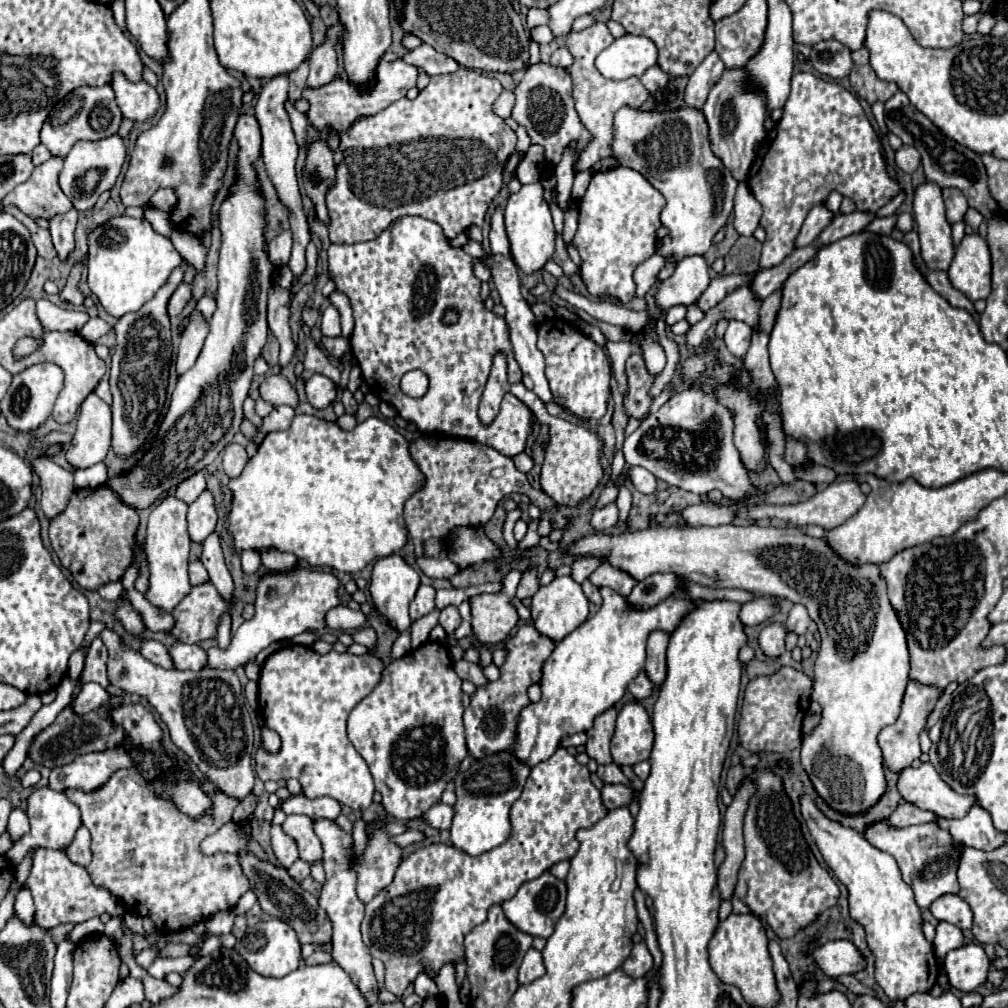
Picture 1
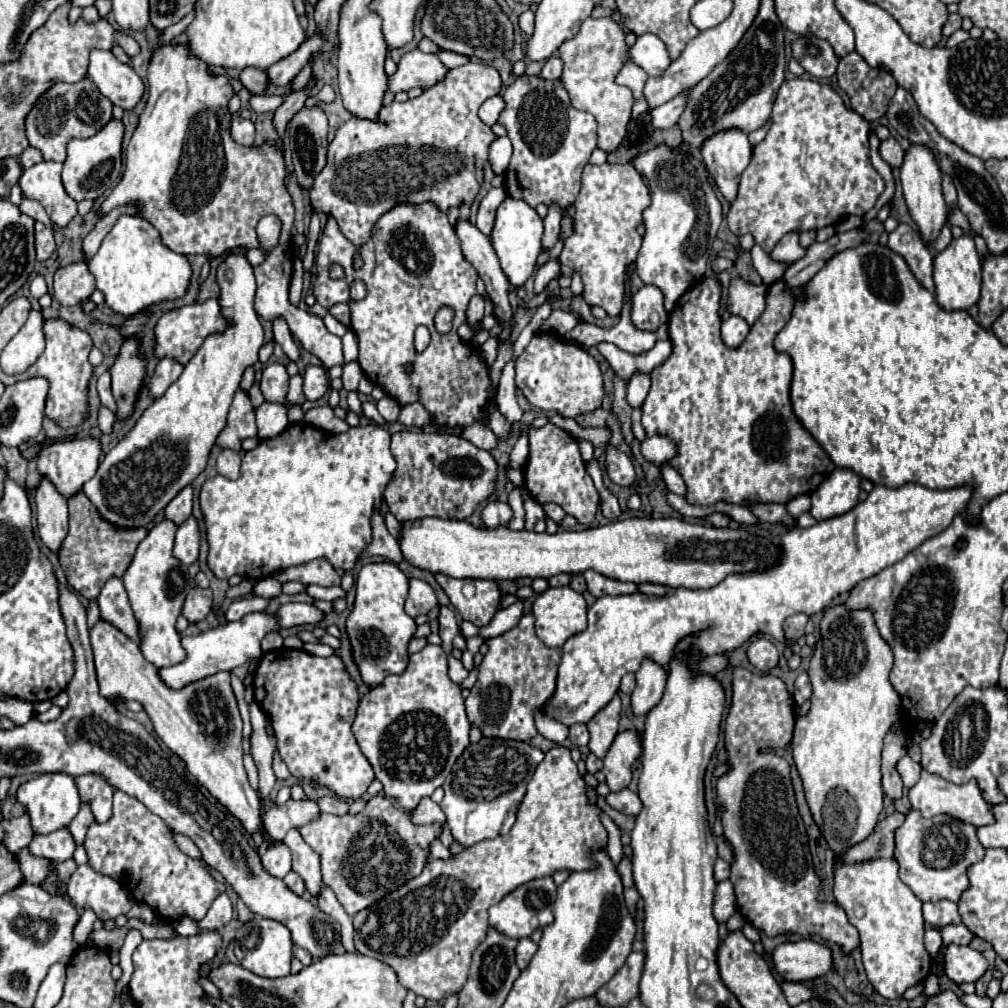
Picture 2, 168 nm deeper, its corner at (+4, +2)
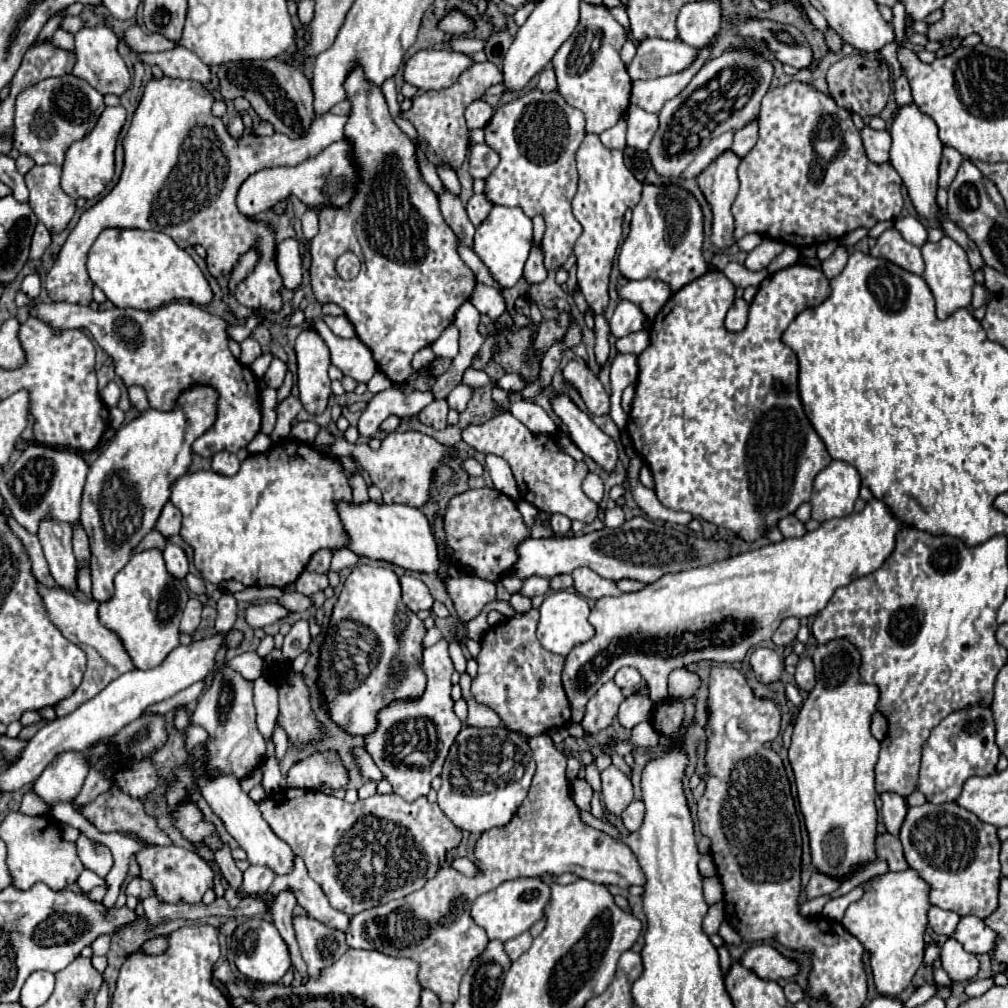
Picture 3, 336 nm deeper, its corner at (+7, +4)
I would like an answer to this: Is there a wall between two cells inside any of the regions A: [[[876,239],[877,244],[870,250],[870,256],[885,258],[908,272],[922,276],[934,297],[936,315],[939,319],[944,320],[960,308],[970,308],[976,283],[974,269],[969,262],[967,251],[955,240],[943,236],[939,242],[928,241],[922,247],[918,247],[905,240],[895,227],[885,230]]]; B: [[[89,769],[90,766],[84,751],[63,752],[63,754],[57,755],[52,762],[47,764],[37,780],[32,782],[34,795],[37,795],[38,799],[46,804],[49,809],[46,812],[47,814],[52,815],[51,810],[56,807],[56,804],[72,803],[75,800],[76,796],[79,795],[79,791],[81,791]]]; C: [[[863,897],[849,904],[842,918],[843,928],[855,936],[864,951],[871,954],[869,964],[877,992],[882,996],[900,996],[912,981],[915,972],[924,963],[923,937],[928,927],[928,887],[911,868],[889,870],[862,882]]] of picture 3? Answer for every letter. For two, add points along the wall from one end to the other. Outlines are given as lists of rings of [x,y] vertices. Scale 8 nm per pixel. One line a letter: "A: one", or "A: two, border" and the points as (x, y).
A: two, border (920, 247), (924, 262), (922, 275)
B: one
C: one

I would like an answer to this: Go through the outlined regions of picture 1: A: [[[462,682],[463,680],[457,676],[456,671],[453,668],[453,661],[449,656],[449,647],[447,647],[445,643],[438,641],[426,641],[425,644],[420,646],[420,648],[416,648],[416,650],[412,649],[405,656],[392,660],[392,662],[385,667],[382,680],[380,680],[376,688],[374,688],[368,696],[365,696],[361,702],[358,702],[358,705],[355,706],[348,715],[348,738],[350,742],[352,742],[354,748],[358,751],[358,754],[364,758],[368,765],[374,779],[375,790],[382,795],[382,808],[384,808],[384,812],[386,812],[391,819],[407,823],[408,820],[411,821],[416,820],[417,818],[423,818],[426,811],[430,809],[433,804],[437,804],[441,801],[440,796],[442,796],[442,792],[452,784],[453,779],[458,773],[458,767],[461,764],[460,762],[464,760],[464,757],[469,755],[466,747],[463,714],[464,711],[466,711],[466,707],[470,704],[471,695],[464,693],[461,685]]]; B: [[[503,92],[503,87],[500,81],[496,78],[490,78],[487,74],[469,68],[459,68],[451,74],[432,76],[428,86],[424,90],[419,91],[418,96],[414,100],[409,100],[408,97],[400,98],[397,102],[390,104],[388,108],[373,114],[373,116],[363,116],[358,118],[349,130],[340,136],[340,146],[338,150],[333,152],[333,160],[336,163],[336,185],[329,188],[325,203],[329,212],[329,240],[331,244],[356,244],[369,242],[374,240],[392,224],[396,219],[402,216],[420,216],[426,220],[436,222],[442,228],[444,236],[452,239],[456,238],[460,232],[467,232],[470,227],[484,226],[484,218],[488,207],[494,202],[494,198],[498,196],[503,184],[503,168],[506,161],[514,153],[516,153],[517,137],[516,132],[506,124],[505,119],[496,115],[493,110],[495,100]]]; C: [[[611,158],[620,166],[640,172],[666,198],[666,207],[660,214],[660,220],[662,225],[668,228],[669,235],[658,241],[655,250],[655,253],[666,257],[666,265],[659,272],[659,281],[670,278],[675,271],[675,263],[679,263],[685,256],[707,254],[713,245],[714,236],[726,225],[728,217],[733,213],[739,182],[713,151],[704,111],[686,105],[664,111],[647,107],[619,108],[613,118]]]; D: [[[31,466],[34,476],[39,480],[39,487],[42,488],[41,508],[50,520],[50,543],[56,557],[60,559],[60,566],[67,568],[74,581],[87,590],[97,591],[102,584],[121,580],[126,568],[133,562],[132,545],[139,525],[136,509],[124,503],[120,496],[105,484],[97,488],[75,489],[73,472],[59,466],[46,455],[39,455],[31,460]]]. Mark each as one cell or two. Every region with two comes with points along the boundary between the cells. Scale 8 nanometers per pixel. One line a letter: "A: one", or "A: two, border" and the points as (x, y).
A: one
B: one
C: one
D: two, border (74, 488), (65, 508), (48, 518)

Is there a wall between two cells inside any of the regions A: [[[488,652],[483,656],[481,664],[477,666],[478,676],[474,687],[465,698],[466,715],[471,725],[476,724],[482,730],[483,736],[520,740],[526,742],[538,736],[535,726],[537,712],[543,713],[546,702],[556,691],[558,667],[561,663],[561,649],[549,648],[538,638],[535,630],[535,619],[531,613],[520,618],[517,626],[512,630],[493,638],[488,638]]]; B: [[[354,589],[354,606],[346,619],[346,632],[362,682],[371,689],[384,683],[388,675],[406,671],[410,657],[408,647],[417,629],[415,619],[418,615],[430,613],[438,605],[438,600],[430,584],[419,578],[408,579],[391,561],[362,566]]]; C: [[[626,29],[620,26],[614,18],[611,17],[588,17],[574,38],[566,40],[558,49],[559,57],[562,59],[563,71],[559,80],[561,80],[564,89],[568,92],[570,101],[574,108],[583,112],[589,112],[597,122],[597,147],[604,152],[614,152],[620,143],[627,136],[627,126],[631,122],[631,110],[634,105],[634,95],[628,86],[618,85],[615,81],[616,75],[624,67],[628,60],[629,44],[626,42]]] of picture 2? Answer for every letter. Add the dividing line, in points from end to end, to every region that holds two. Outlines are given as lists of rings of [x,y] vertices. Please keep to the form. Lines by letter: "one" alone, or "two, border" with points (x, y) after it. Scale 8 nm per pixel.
A: one
B: two, border (409, 579), (404, 610), (415, 618)
C: one

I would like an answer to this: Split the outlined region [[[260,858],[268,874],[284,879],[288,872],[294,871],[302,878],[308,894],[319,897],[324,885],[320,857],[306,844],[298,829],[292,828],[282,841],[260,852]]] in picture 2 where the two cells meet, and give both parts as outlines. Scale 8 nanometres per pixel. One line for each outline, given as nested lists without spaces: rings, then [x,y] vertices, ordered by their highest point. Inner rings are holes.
[[[292,828],[282,840],[291,852],[291,871],[296,872],[305,884],[305,890],[313,897],[319,897],[322,891],[320,857],[302,838],[298,829]]]
[[[282,841],[260,852],[260,858],[264,870],[276,878],[284,879],[291,872],[291,852]]]

